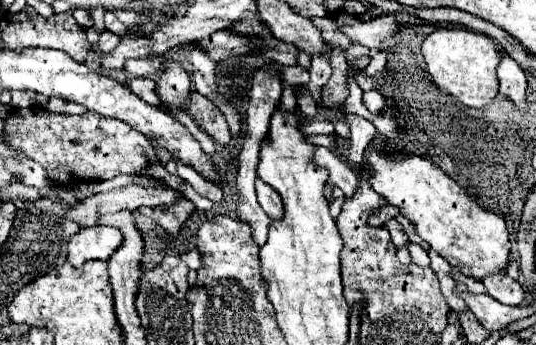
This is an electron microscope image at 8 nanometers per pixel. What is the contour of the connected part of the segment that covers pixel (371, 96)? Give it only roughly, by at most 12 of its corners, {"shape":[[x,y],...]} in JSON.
{"shape":[[375,91],[363,93],[363,103],[373,115],[387,107],[385,97]]}

